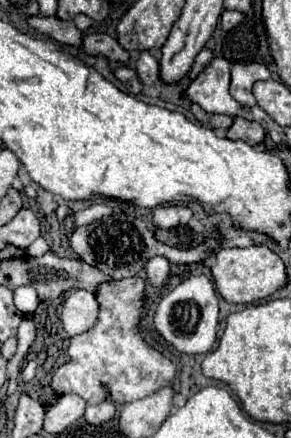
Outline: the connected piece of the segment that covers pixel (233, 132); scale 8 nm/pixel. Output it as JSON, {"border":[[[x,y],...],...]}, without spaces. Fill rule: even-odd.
{"border":[[[234,118],[234,124],[226,132],[230,140],[242,140],[248,142],[250,146],[256,146],[264,140],[264,128],[258,122],[250,122],[244,118]]]}

